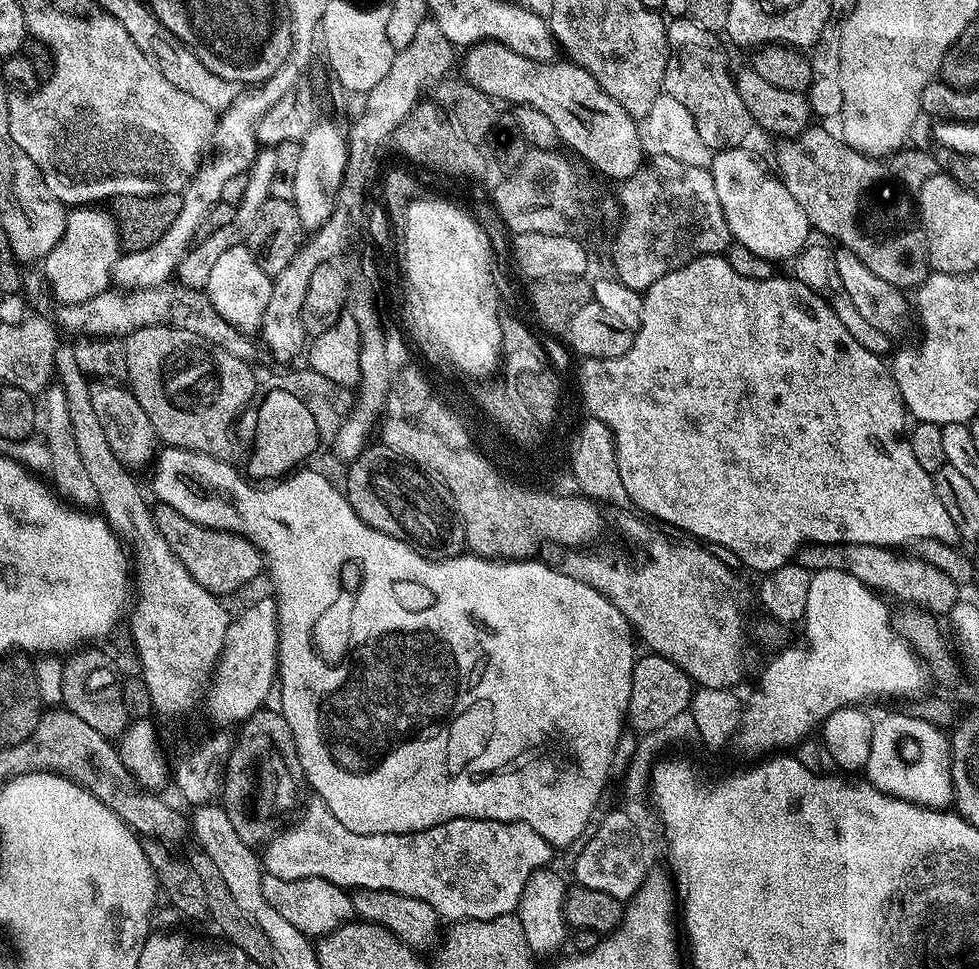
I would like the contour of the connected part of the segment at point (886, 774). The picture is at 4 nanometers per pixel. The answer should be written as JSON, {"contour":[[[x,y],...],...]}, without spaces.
{"contour":[[[911,714],[905,716],[884,716],[872,725],[872,741],[870,742],[870,758],[866,769],[866,778],[878,790],[887,796],[902,798],[906,802],[914,802],[923,808],[939,808],[948,810],[953,807],[952,791],[952,750],[950,740],[944,736],[939,727],[925,720],[918,720]]]}

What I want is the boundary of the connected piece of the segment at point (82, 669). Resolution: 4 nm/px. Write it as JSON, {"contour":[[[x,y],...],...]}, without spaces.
{"contour":[[[85,646],[69,655],[64,664],[64,669],[60,672],[60,696],[64,699],[63,707],[72,712],[82,722],[86,722],[93,730],[98,730],[98,734],[109,738],[123,737],[127,732],[130,723],[126,712],[126,706],[123,705],[123,683],[122,676],[116,673],[116,668],[112,665],[112,660],[104,652],[99,652],[99,647]]]}

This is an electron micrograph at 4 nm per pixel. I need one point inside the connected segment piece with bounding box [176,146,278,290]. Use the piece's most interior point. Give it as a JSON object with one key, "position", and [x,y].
{"position":[194,271]}

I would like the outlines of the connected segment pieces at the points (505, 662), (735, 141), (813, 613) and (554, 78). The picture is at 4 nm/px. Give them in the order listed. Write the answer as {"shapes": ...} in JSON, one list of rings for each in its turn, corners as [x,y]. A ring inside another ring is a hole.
{"shapes":[[[[168,446],[168,447],[165,447],[165,448],[164,448],[164,449],[163,449],[163,450],[164,450],[164,451],[165,451],[165,452],[164,452],[164,453],[162,453],[162,452],[163,452],[163,451],[161,451],[161,452],[160,452],[160,453],[159,453],[159,455],[157,455],[157,456],[156,456],[156,457],[155,457],[155,460],[154,460],[154,463],[153,463],[153,464],[152,464],[152,465],[151,465],[151,468],[152,468],[152,467],[153,467],[153,468],[152,468],[152,492],[153,492],[153,493],[152,493],[152,492],[151,492],[151,495],[152,495],[152,496],[153,496],[153,497],[155,497],[155,496],[154,496],[154,495],[156,495],[156,496],[157,496],[157,497],[156,497],[156,498],[155,498],[155,499],[156,499],[156,500],[157,500],[157,501],[159,501],[159,503],[162,503],[162,504],[169,504],[169,506],[171,506],[171,507],[172,507],[172,508],[173,508],[173,509],[174,509],[174,510],[178,510],[178,514],[182,514],[182,518],[190,518],[190,522],[198,522],[198,523],[199,523],[199,524],[201,524],[201,525],[202,525],[202,526],[206,526],[206,527],[207,527],[207,528],[222,528],[222,529],[224,529],[224,531],[226,531],[226,532],[233,532],[233,533],[234,533],[234,534],[238,534],[238,535],[239,535],[239,536],[244,536],[244,537],[246,537],[246,539],[247,539],[247,540],[249,540],[249,542],[251,542],[251,544],[253,544],[253,546],[255,546],[255,548],[257,548],[257,550],[259,550],[259,551],[260,551],[260,553],[261,553],[261,554],[262,554],[262,555],[263,555],[263,557],[264,557],[264,562],[265,562],[265,565],[266,565],[266,572],[267,572],[267,575],[269,575],[269,574],[270,574],[270,575],[272,575],[272,584],[273,584],[273,586],[274,586],[274,587],[276,587],[276,592],[275,592],[275,591],[274,591],[274,599],[275,599],[275,601],[276,601],[276,623],[277,623],[277,625],[278,625],[278,627],[279,627],[279,629],[280,629],[280,671],[279,671],[279,673],[278,673],[278,687],[280,687],[280,689],[281,689],[281,690],[282,690],[282,712],[283,712],[283,714],[284,714],[284,717],[285,717],[285,718],[286,718],[286,722],[287,722],[287,723],[288,723],[288,725],[289,725],[289,726],[290,726],[290,730],[291,730],[291,731],[292,731],[292,733],[293,733],[293,734],[294,734],[294,746],[295,746],[295,747],[296,747],[296,749],[297,749],[297,750],[298,750],[298,758],[299,758],[299,759],[300,759],[300,765],[301,765],[301,766],[302,766],[302,770],[303,770],[303,771],[304,771],[304,775],[303,775],[303,779],[304,779],[304,780],[305,780],[305,781],[306,781],[306,784],[307,784],[307,787],[308,787],[308,784],[309,784],[309,786],[310,786],[310,787],[312,787],[312,788],[313,788],[313,790],[314,790],[314,791],[316,791],[316,792],[313,792],[313,793],[315,793],[315,795],[316,795],[316,796],[317,796],[317,797],[318,797],[318,798],[319,798],[319,800],[321,800],[321,801],[322,801],[322,803],[323,803],[323,804],[324,804],[324,805],[326,805],[326,806],[327,806],[327,807],[328,807],[328,809],[329,809],[329,810],[330,810],[330,814],[334,814],[334,818],[338,818],[338,822],[342,822],[342,826],[346,826],[346,830],[354,830],[354,834],[406,834],[406,833],[407,833],[407,832],[421,832],[421,831],[422,831],[422,830],[430,830],[430,829],[431,829],[431,828],[433,828],[433,827],[434,827],[434,826],[438,826],[438,825],[439,825],[439,824],[441,824],[441,823],[442,823],[442,822],[450,822],[450,821],[451,821],[451,820],[457,820],[457,819],[458,819],[458,818],[474,818],[474,819],[475,819],[475,820],[501,820],[501,821],[502,821],[502,822],[518,822],[518,823],[519,823],[519,824],[529,824],[529,825],[530,825],[530,826],[531,826],[531,827],[532,827],[532,828],[533,828],[533,829],[534,829],[534,830],[538,830],[538,834],[542,834],[542,838],[546,838],[546,842],[550,842],[550,843],[551,843],[551,844],[552,844],[552,847],[553,847],[553,849],[556,849],[556,850],[560,850],[560,848],[568,848],[568,847],[570,847],[570,846],[571,846],[571,844],[572,844],[572,843],[574,843],[574,842],[575,842],[575,840],[576,840],[576,839],[578,839],[578,838],[579,838],[579,836],[580,836],[580,835],[582,835],[582,836],[581,836],[581,837],[583,837],[583,836],[584,836],[584,835],[585,835],[585,833],[587,833],[587,832],[588,832],[588,831],[589,831],[589,828],[590,828],[590,825],[591,825],[591,824],[592,824],[592,823],[593,823],[593,820],[592,820],[592,815],[594,815],[594,814],[595,814],[595,812],[596,812],[596,803],[598,803],[598,802],[599,802],[599,800],[600,800],[600,795],[602,795],[602,794],[603,794],[603,792],[604,792],[604,783],[606,783],[606,782],[607,782],[607,780],[608,780],[608,771],[610,771],[610,770],[611,770],[611,768],[612,768],[612,759],[614,759],[614,758],[615,758],[615,756],[616,756],[616,747],[618,747],[618,746],[619,746],[619,744],[620,744],[620,731],[622,731],[622,730],[623,730],[623,728],[626,728],[626,713],[627,713],[627,710],[628,710],[628,703],[629,703],[629,702],[630,702],[630,682],[631,682],[631,681],[632,681],[632,671],[633,671],[633,670],[634,670],[634,666],[635,666],[635,665],[636,665],[636,662],[637,662],[637,659],[638,659],[638,651],[637,651],[637,652],[636,652],[636,644],[637,644],[637,641],[636,641],[636,640],[635,640],[635,639],[634,639],[634,629],[633,629],[633,627],[632,627],[632,623],[630,623],[630,621],[628,621],[628,620],[627,620],[627,619],[626,619],[626,618],[625,618],[625,617],[624,617],[624,615],[623,615],[623,614],[622,614],[622,610],[618,610],[618,606],[614,606],[614,602],[610,602],[610,598],[606,598],[606,597],[605,597],[605,596],[603,596],[603,595],[602,595],[602,594],[598,594],[598,590],[594,590],[594,586],[590,586],[590,585],[589,585],[589,584],[588,584],[588,583],[587,583],[587,582],[578,582],[578,578],[570,578],[570,577],[569,577],[569,576],[567,576],[567,575],[566,575],[566,574],[562,574],[562,573],[561,573],[561,572],[560,572],[560,571],[558,571],[558,569],[557,569],[557,568],[555,568],[555,567],[554,567],[554,566],[553,566],[553,565],[552,565],[552,564],[551,564],[551,563],[548,563],[548,564],[539,564],[539,562],[538,562],[538,561],[539,561],[539,559],[536,559],[536,558],[529,558],[529,559],[527,559],[527,560],[505,560],[505,561],[503,561],[503,560],[501,560],[501,559],[499,559],[499,558],[492,558],[492,559],[489,559],[489,557],[486,557],[486,556],[478,556],[478,555],[475,555],[475,554],[461,554],[461,555],[458,555],[458,556],[455,556],[455,557],[454,557],[454,558],[450,558],[450,559],[449,559],[449,560],[428,560],[428,559],[427,559],[427,558],[425,558],[425,556],[423,556],[423,555],[422,555],[422,554],[418,554],[418,553],[417,553],[417,552],[416,552],[416,551],[415,551],[415,550],[414,550],[414,549],[413,549],[413,548],[412,548],[412,547],[411,547],[411,546],[410,546],[410,545],[409,545],[409,544],[407,544],[407,543],[406,543],[406,542],[402,542],[402,541],[401,541],[401,540],[399,540],[399,539],[398,539],[398,538],[390,538],[390,534],[382,534],[382,533],[381,533],[381,532],[379,532],[379,531],[378,531],[378,530],[374,530],[374,529],[373,529],[373,528],[371,528],[371,527],[370,527],[370,525],[368,525],[368,524],[367,524],[367,523],[366,523],[366,522],[362,522],[362,518],[358,518],[358,514],[357,514],[357,513],[356,513],[356,511],[355,511],[355,510],[353,510],[353,508],[352,508],[352,507],[351,507],[351,506],[350,506],[350,502],[349,502],[349,501],[348,501],[348,498],[347,498],[347,495],[345,495],[345,493],[344,493],[344,492],[343,492],[343,491],[341,491],[341,489],[340,489],[340,492],[339,492],[339,490],[338,490],[338,489],[336,489],[336,488],[335,488],[335,486],[334,486],[334,485],[332,485],[332,484],[331,484],[331,482],[330,482],[330,481],[328,481],[328,480],[327,480],[327,478],[326,478],[326,477],[324,477],[324,476],[323,476],[323,474],[322,474],[322,473],[320,473],[320,472],[304,472],[304,471],[305,471],[305,470],[297,470],[297,471],[295,471],[295,472],[293,472],[293,473],[291,473],[291,474],[289,474],[289,475],[287,475],[287,476],[285,476],[285,477],[283,477],[283,478],[281,478],[281,479],[279,479],[279,480],[277,480],[277,481],[275,481],[275,482],[272,482],[272,483],[269,483],[269,484],[268,484],[268,485],[267,485],[267,486],[253,486],[253,485],[252,485],[252,484],[251,484],[251,483],[249,483],[249,481],[248,481],[248,480],[247,480],[247,479],[245,479],[245,477],[244,477],[244,476],[243,476],[243,475],[242,475],[242,472],[241,472],[241,476],[242,476],[242,477],[240,477],[240,472],[239,472],[239,470],[238,470],[238,469],[236,469],[236,468],[231,468],[231,466],[230,466],[230,465],[231,465],[231,463],[229,463],[229,461],[228,461],[228,460],[219,460],[219,459],[218,459],[218,458],[214,458],[214,457],[213,457],[213,456],[207,456],[207,455],[206,455],[206,454],[202,454],[202,453],[201,453],[201,452],[187,452],[187,451],[186,451],[186,449],[185,449],[185,448],[173,448],[173,447],[171,447],[171,446]]],[[[672,18],[667,21],[667,26],[668,61],[663,91],[686,106],[691,117],[694,118],[699,137],[706,142],[706,146],[713,150],[741,147],[747,141],[744,139],[754,132],[754,125],[750,118],[750,110],[746,110],[746,102],[742,102],[742,94],[736,89],[734,68],[728,65],[728,56],[720,45],[721,37],[691,18]]],[[[822,570],[821,572],[812,573],[812,581],[810,582],[810,594],[806,598],[806,614],[802,621],[802,629],[804,628],[804,644],[796,644],[793,648],[784,648],[768,665],[764,668],[764,673],[760,676],[760,681],[756,684],[756,689],[752,692],[752,697],[746,700],[744,704],[744,717],[740,719],[740,727],[738,729],[738,741],[748,752],[764,752],[760,754],[768,754],[773,750],[788,750],[791,746],[799,745],[800,741],[813,735],[812,727],[823,725],[824,720],[830,714],[834,714],[834,710],[846,708],[849,706],[860,706],[865,702],[863,700],[876,700],[879,696],[912,696],[916,698],[925,691],[928,680],[930,681],[930,673],[923,660],[916,654],[916,649],[903,635],[902,637],[896,633],[896,628],[892,625],[892,612],[888,609],[889,601],[883,595],[877,594],[872,589],[867,588],[862,582],[858,582],[858,578],[850,578],[850,574],[846,574],[842,570]]],[[[493,40],[471,45],[465,52],[468,53],[464,56],[463,79],[478,90],[482,90],[482,94],[491,96],[493,101],[506,100],[512,104],[511,106],[542,110],[542,114],[546,114],[546,118],[554,122],[559,143],[565,144],[563,145],[565,149],[573,148],[568,150],[575,153],[581,161],[584,159],[590,167],[597,168],[602,175],[609,176],[610,179],[616,180],[615,182],[623,182],[629,180],[644,163],[646,153],[637,121],[626,110],[622,110],[622,106],[618,106],[618,102],[614,102],[614,98],[610,98],[610,94],[606,94],[602,86],[598,86],[596,79],[585,68],[579,68],[577,64],[571,62],[560,64],[561,62],[551,60],[526,58],[526,54],[518,54],[517,51],[510,50],[510,46]]]]}

